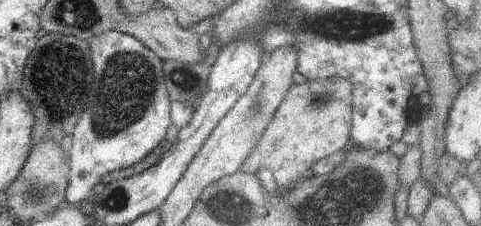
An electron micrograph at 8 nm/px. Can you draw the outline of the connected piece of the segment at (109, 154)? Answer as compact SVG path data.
M116 30L89 39L91 58L94 61L94 81L88 89L86 109L74 126L72 146L68 155L69 179L66 202L74 204L91 196L94 186L113 171L126 169L151 154L166 137L171 120L171 99L166 89L163 61L149 47L134 36Z

